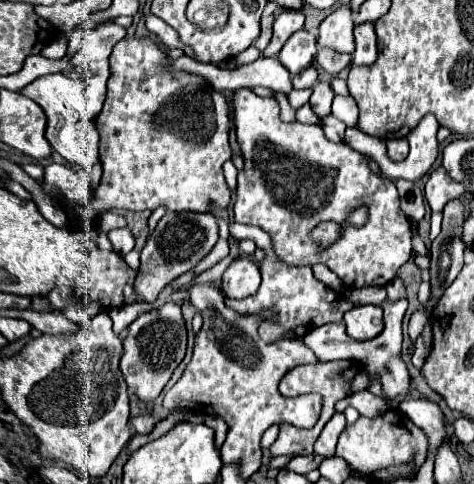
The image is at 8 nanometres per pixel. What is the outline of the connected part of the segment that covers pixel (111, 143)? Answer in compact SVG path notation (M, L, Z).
M130 35L124 37L122 41L118 41L118 45L114 45L114 51L110 55L110 79L108 79L108 95L102 107L102 113L98 115L98 131L100 131L100 139L102 139L102 149L100 149L100 159L102 159L102 183L100 187L92 193L88 205L84 209L74 209L78 215L82 217L98 217L110 209L128 209L128 211L146 211L146 209L156 209L160 205L166 205L168 211L214 211L214 207L228 207L230 203L230 189L224 181L224 173L222 173L222 165L224 161L228 161L232 157L232 149L228 143L228 135L230 135L230 103L226 99L226 95L218 93L216 89L212 89L212 85L208 85L208 81L204 77L194 77L192 73L174 73L174 69L170 69L170 57L164 49L160 49L158 43L154 43L150 37L138 37L138 35Z

